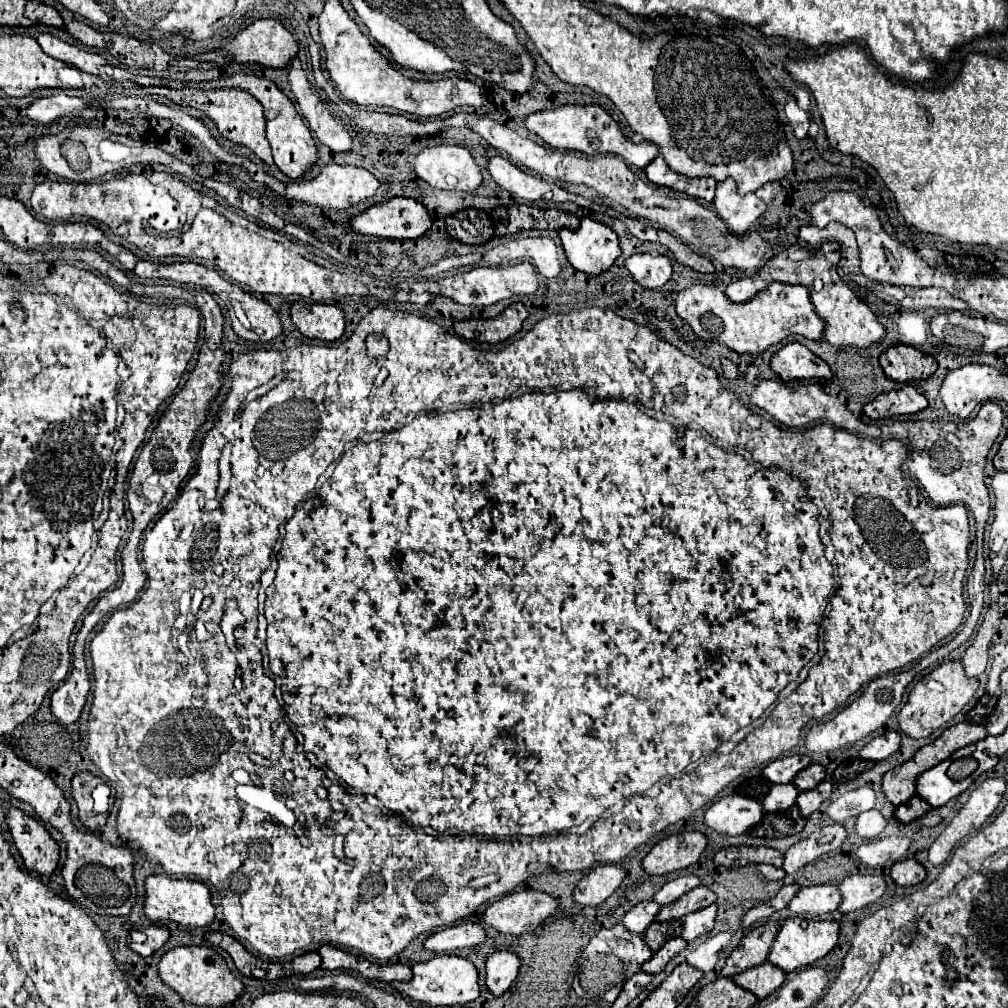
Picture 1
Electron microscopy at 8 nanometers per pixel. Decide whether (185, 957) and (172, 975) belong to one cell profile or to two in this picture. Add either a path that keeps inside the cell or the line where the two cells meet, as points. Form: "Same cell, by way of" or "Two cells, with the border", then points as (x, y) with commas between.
Same cell, by way of (181, 979), (172, 977)

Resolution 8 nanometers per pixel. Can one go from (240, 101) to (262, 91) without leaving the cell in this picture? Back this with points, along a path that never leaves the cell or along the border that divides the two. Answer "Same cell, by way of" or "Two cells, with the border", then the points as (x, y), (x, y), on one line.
Two cells, with the border (204, 91), (240, 89), (251, 94), (251, 97), (254, 97), (255, 101), (262, 105), (263, 113), (266, 117), (267, 139), (271, 146), (275, 164)

